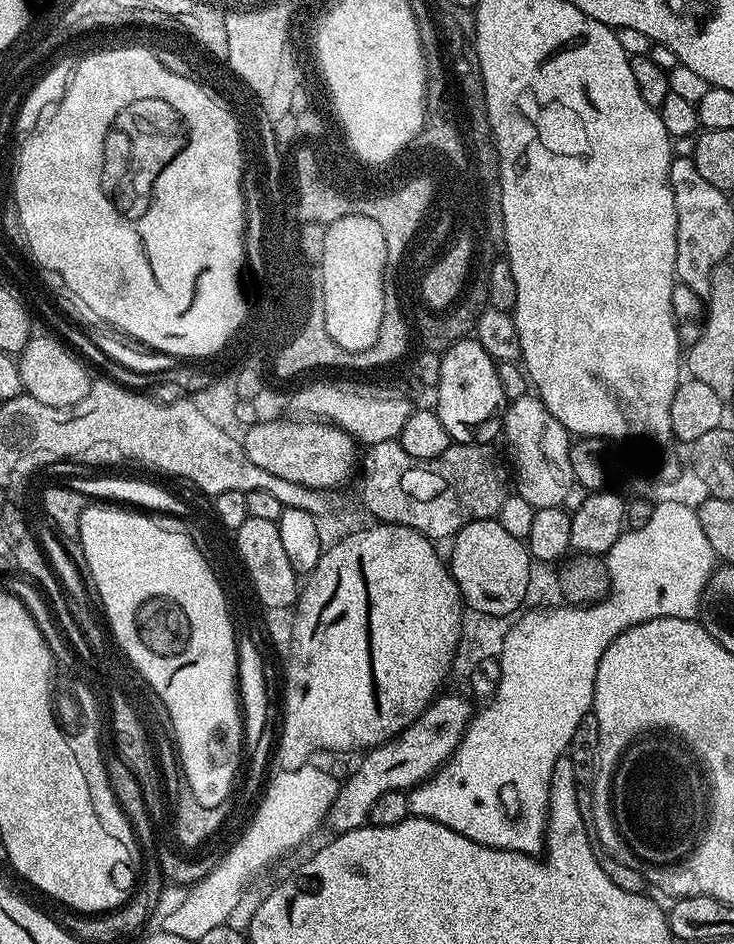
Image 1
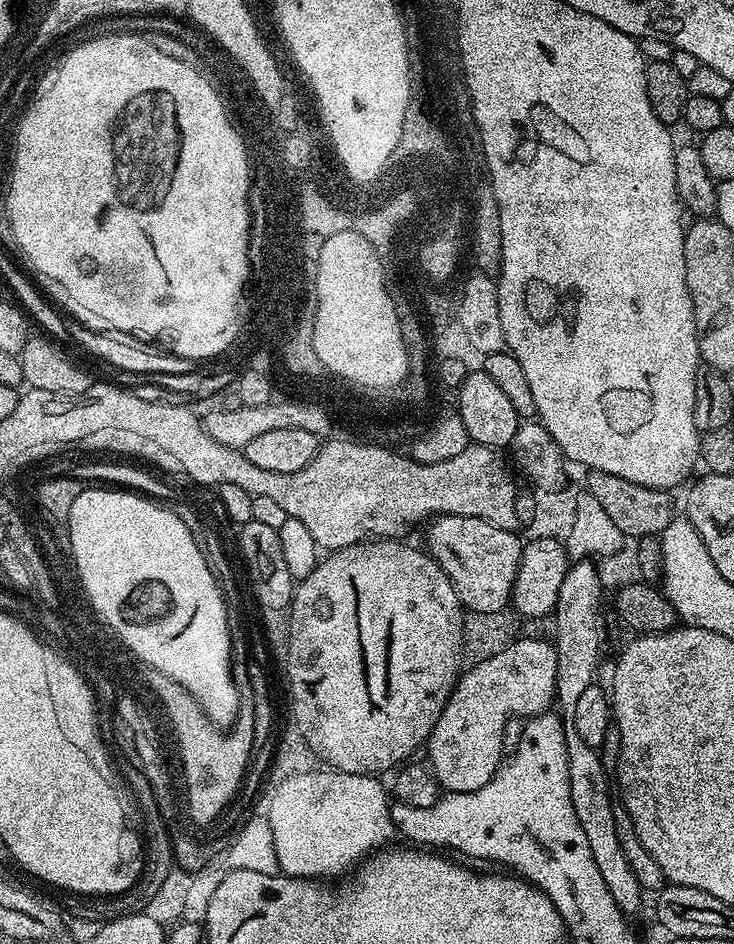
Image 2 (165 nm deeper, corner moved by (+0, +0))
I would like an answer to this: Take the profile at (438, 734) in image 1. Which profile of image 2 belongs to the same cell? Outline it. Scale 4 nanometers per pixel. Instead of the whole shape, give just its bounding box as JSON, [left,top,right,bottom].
[426,639,558,793]

